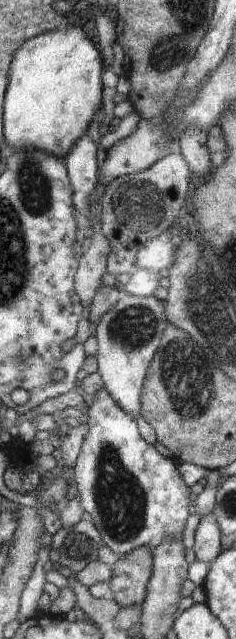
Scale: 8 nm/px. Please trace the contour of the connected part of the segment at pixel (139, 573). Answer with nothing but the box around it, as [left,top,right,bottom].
[109,548,154,608]

